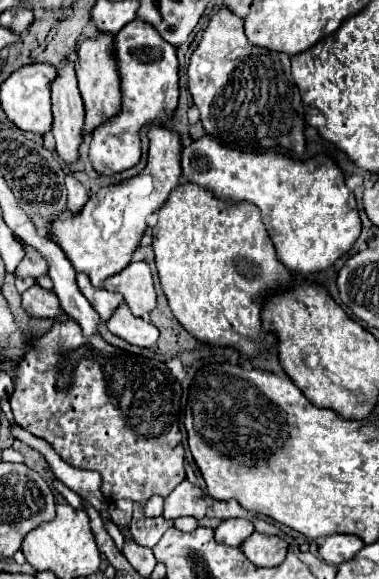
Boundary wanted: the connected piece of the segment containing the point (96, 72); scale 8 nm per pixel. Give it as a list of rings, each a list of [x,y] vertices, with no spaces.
[[[92,22],[84,28],[84,32],[80,36],[76,76],[78,76],[78,86],[80,86],[84,108],[86,108],[86,122],[84,122],[84,130],[82,130],[82,136],[86,136],[86,134],[92,134],[104,122],[108,122],[110,118],[114,118],[122,108],[120,74],[118,74],[118,66],[114,62],[114,36],[96,30],[96,26],[92,26]]]

